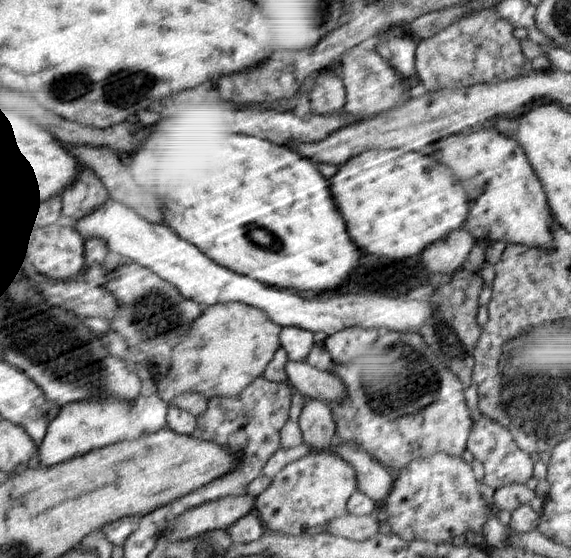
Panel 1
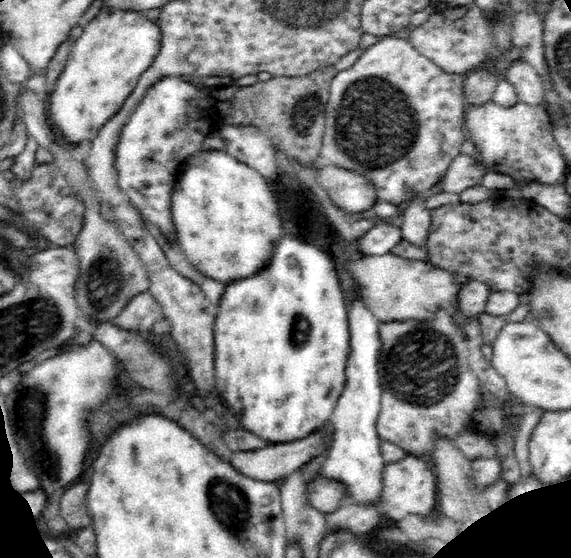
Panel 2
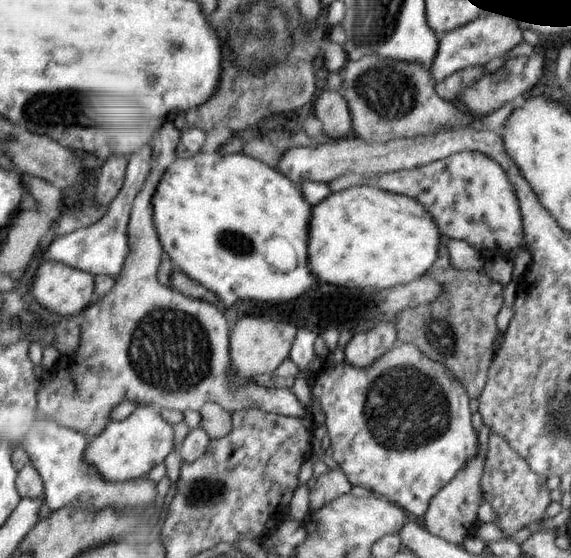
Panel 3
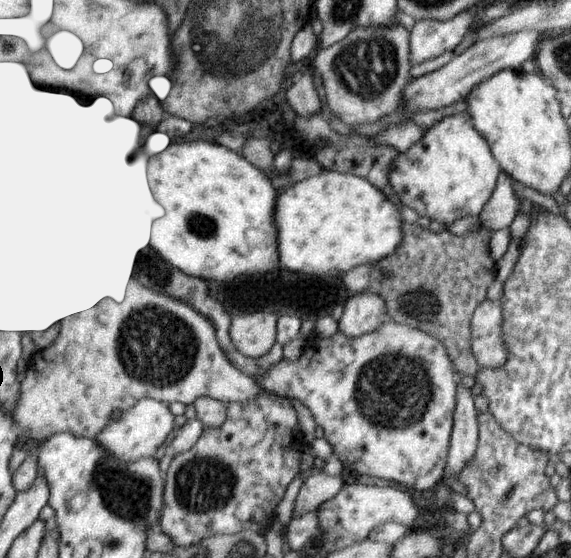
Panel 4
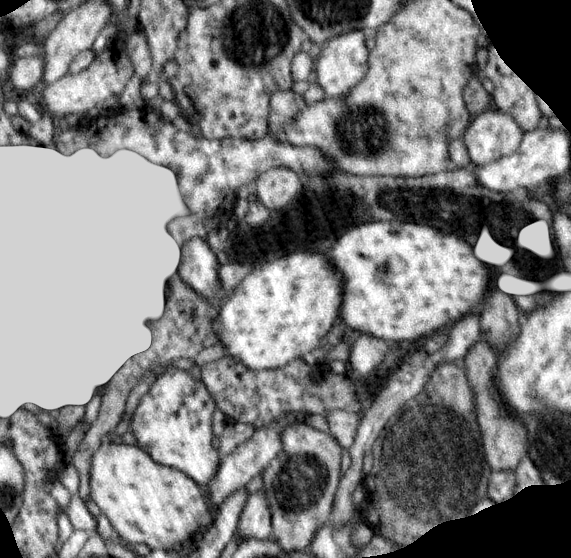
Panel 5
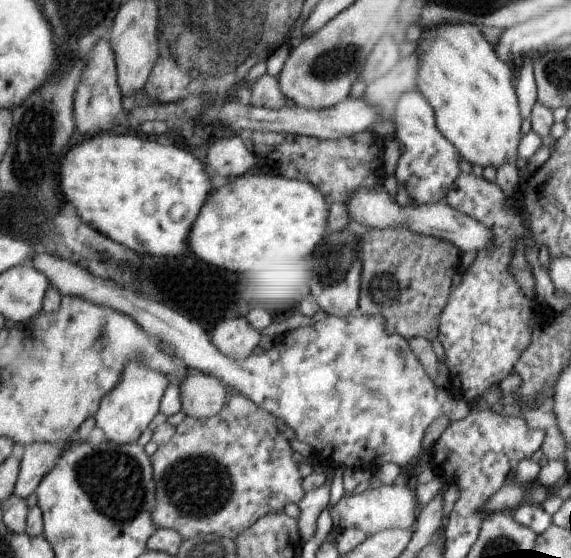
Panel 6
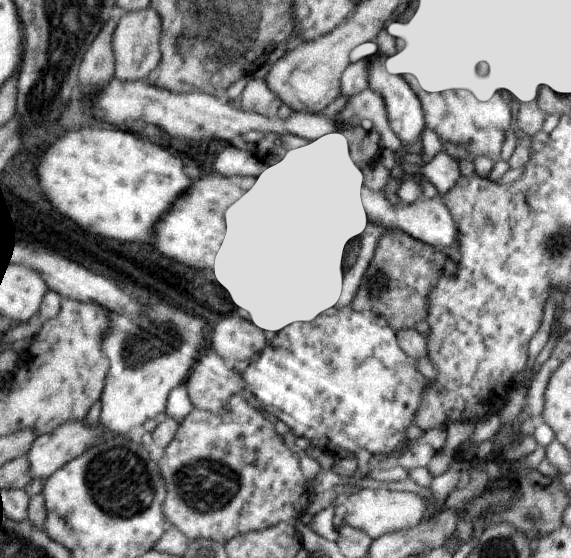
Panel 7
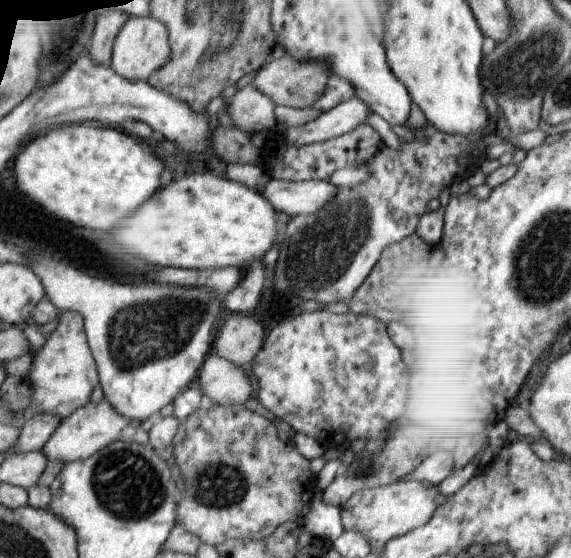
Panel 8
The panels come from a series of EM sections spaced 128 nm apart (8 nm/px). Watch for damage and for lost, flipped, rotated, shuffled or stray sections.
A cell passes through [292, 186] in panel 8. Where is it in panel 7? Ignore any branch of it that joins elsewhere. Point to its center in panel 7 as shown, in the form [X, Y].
[427, 219]

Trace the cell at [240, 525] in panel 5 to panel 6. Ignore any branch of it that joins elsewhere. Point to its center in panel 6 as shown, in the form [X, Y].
[385, 56]

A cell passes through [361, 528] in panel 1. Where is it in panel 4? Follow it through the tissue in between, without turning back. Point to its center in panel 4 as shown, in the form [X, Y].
[416, 546]

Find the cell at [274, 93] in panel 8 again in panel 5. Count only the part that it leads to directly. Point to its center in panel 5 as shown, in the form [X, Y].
[299, 484]

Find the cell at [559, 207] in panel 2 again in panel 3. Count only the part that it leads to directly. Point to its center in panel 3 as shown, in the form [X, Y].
[292, 534]

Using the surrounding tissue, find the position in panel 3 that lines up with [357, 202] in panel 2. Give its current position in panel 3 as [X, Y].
[349, 361]

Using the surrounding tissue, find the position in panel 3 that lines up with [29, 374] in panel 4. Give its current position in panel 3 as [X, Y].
[38, 376]

